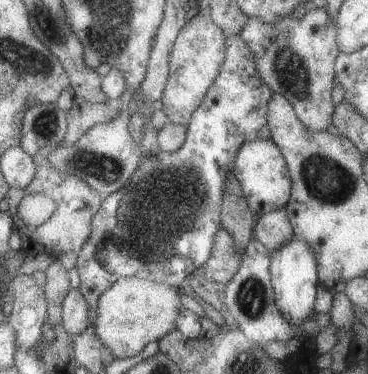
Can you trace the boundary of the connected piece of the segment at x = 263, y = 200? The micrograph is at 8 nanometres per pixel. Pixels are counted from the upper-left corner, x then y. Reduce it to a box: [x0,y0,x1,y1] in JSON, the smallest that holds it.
[231,139,291,218]

